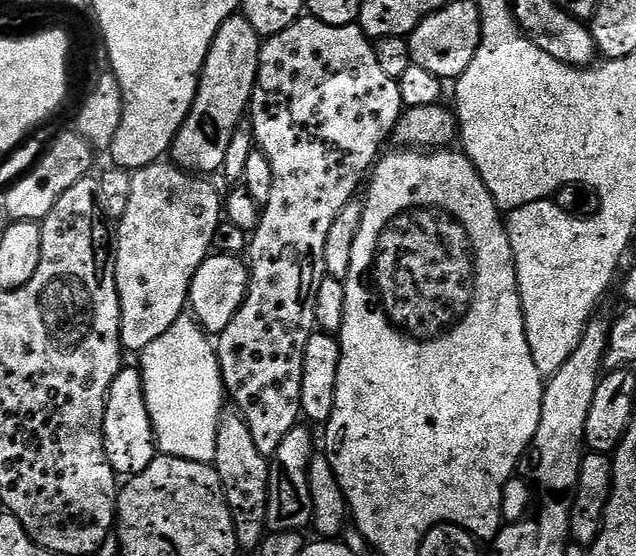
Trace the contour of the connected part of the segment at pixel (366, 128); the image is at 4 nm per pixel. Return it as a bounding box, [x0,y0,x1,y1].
[216,16,404,459]

